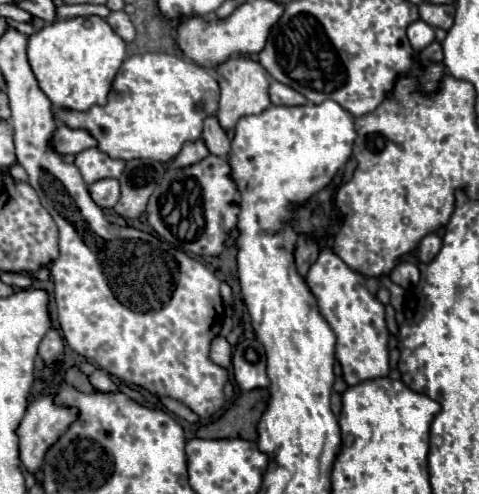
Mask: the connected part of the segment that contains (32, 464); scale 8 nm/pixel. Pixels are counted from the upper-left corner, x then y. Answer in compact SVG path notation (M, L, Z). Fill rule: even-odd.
M42 395L42 397L32 399L32 403L28 405L26 415L18 427L20 459L22 459L22 465L26 471L34 473L40 469L40 465L44 463L44 455L46 455L48 447L60 439L60 433L68 431L68 425L72 425L76 421L76 417L78 417L78 409L56 403L56 395Z

